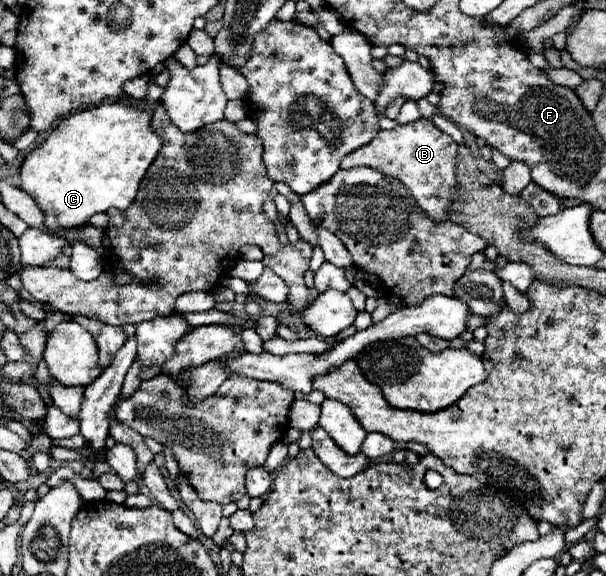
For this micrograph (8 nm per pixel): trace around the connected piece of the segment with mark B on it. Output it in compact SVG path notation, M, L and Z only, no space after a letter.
M418 119L414 123L398 125L392 131L378 131L372 143L352 151L342 159L340 169L352 167L374 167L398 181L402 181L414 195L418 205L436 221L446 219L448 203L458 197L456 183L456 157L458 144L450 135L440 131L432 121Z

